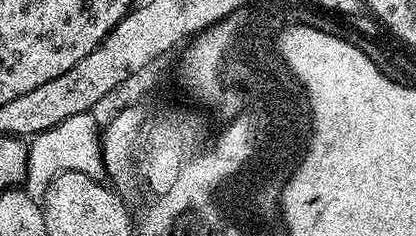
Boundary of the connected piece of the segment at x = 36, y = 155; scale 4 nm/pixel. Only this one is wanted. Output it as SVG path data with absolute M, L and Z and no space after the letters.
M87 111L78 113L74 117L66 117L66 121L35 136L28 149L28 178L26 180L28 196L37 201L43 200L50 180L56 179L67 171L82 173L90 176L91 179L99 180L104 175L104 161L100 157L101 138L102 127L95 123L92 114Z

